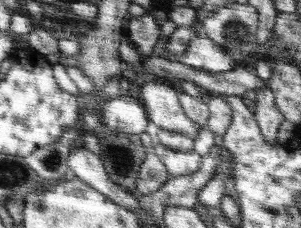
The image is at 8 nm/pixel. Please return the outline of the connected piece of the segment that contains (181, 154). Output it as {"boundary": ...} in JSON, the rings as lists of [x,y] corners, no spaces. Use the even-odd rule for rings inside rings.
{"boundary":[[[159,143],[153,146],[152,151],[157,154],[171,177],[196,173],[196,170],[200,169],[202,158],[193,148],[189,151],[174,150],[165,144]]]}

